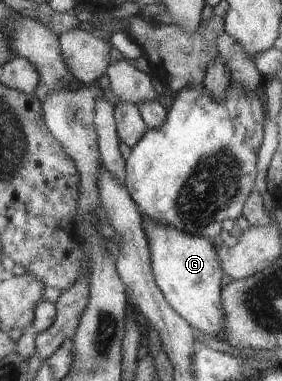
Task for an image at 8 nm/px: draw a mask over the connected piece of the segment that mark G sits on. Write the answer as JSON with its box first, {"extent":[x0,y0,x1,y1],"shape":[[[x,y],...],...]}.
{"extent":[142,218,226,337],"shape":[[[143,218],[142,224],[150,250],[152,274],[168,304],[191,328],[214,337],[220,335],[225,324],[221,295],[226,279],[217,258],[218,242],[190,235],[176,226],[166,226],[150,218]]]}

